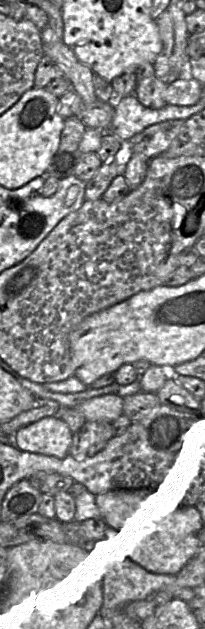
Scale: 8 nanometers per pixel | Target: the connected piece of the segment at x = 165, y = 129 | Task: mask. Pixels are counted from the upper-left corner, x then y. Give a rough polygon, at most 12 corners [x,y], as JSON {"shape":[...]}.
{"shape":[[185,120],[151,125],[129,142],[148,159],[162,154]]}

